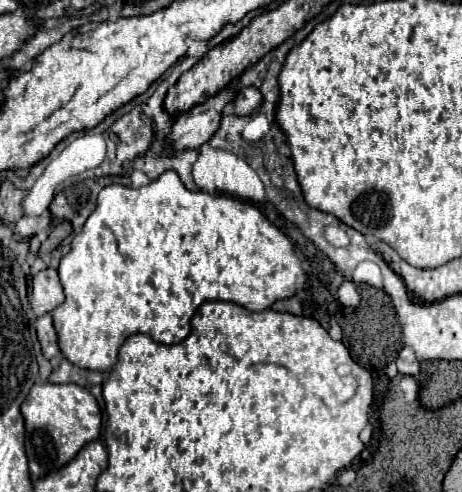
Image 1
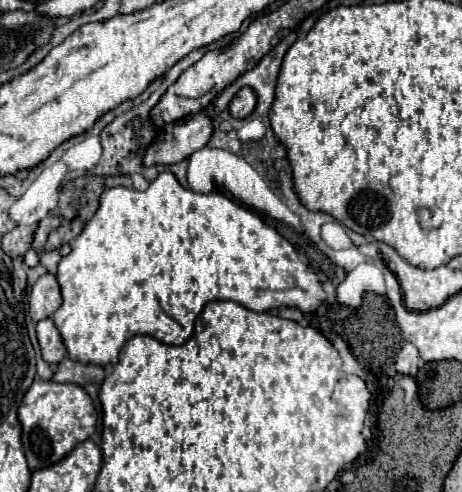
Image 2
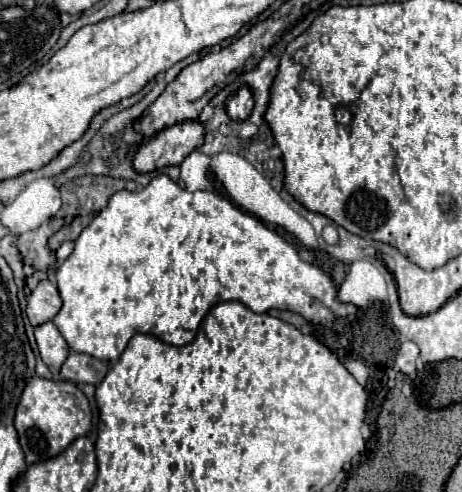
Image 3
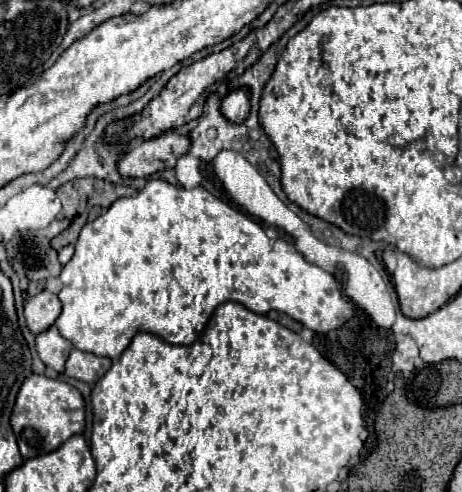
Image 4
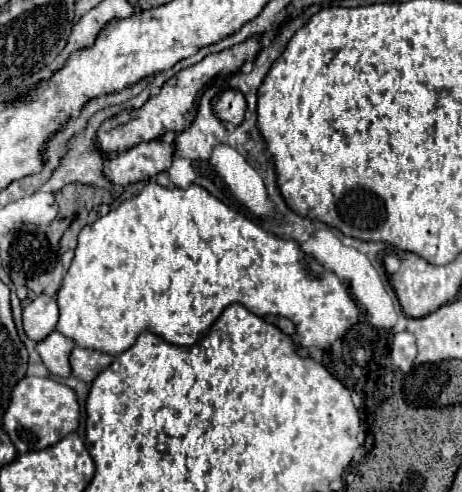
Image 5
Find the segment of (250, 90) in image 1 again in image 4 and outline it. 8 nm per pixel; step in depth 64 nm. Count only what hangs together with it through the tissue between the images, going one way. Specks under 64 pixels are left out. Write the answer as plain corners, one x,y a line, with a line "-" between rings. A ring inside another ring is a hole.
234,90
230,92
224,100
222,100
222,114
234,122
234,124
240,124
248,118
250,114
250,98
248,98
248,92
246,90

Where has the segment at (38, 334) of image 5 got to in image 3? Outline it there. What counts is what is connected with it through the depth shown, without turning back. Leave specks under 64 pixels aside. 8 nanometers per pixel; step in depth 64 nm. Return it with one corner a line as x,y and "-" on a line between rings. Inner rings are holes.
42,280
28,298
28,320
32,326
40,326
56,316
56,312
62,308
62,298
58,294
58,288
50,280

